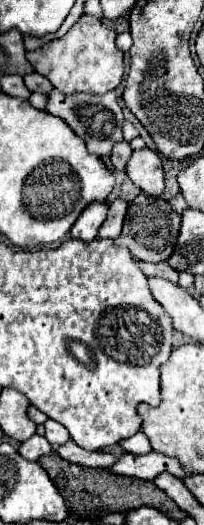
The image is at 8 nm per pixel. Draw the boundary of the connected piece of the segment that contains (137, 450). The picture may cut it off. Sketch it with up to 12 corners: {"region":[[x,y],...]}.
{"region":[[142,432],[120,442],[126,452],[146,454],[152,450]]}

